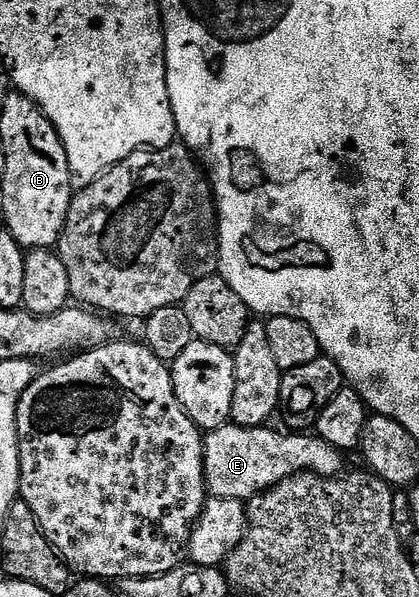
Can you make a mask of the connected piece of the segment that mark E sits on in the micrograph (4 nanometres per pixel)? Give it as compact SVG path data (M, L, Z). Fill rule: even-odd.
M225 425L216 431L207 432L204 439L204 481L209 496L217 499L238 499L247 501L253 495L261 494L281 483L283 479L289 479L291 475L311 473L325 477L336 477L341 474L344 467L345 456L337 447L332 447L325 439L312 433L283 433L268 431L263 427L238 427Z

